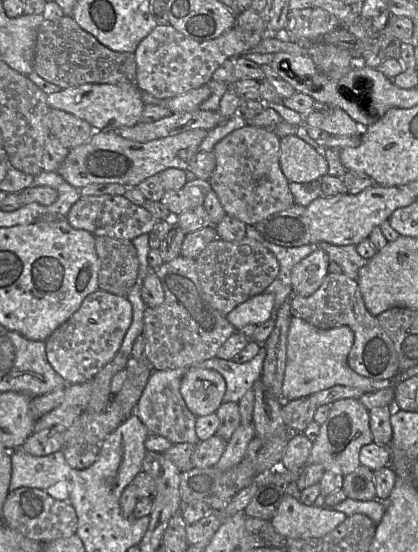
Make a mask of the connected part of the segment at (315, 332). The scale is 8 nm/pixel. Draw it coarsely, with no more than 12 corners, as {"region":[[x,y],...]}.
{"region":[[292,317],[282,399],[394,387],[348,365],[354,332]]}

